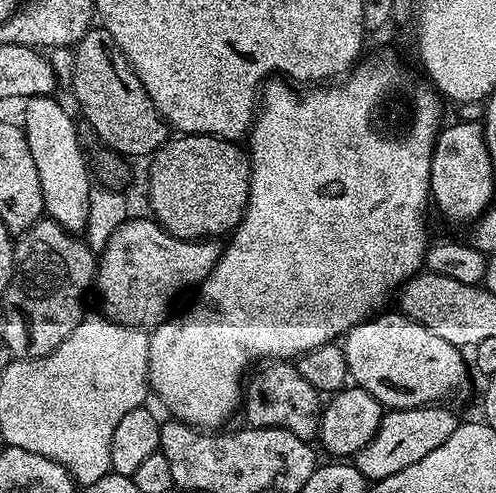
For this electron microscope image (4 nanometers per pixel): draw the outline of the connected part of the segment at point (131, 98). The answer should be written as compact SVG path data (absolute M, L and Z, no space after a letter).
M93 26L74 46L76 61L72 64L72 96L96 131L105 149L125 158L151 157L153 152L170 139L169 125L165 124L160 111L150 102L138 74L130 66L126 54L110 38L102 26Z

